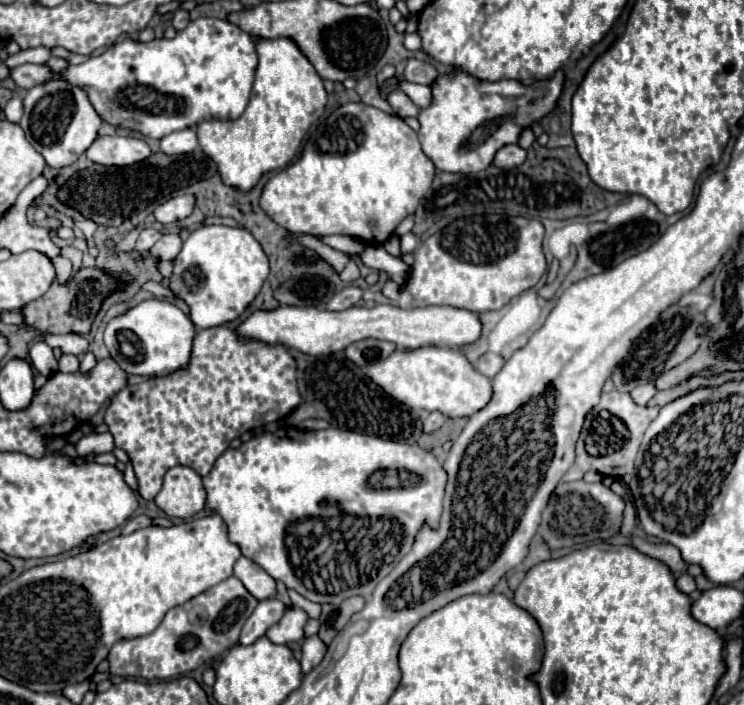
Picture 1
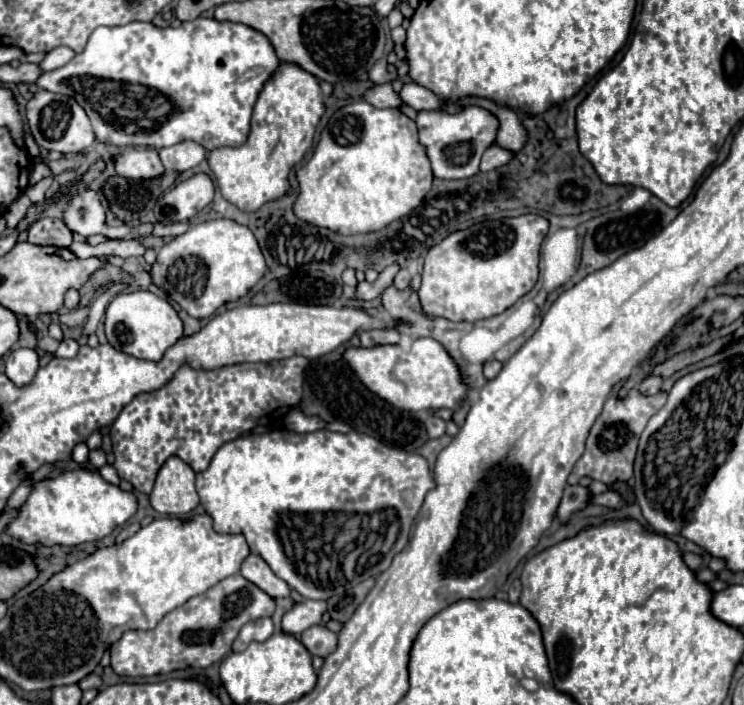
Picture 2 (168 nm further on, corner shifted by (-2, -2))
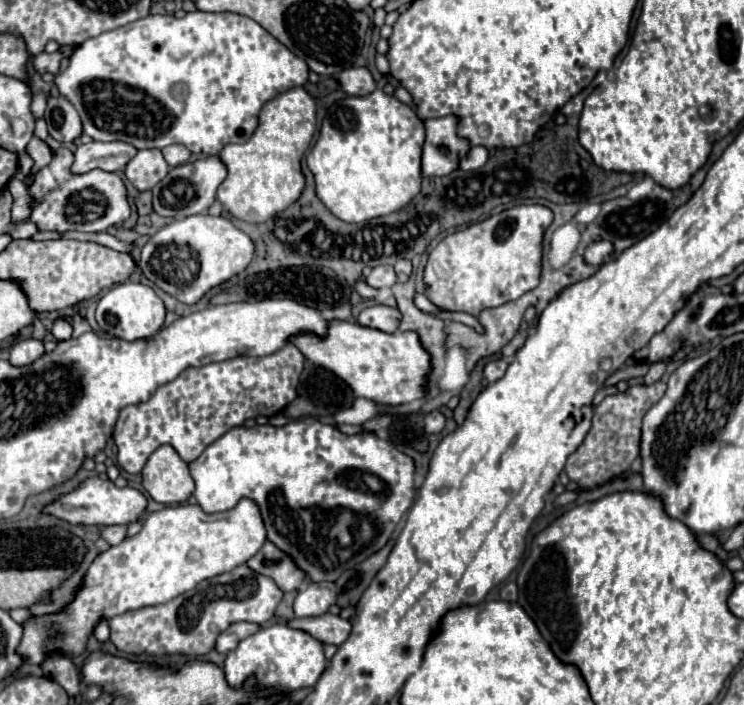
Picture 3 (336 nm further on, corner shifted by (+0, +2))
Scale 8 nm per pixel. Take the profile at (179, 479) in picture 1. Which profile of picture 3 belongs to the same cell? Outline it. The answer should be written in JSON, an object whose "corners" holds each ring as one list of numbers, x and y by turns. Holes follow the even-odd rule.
{"corners":[[161,445,155,449,147,459,141,475,143,487,149,491,149,495,165,505,185,503,195,489,187,463,171,445]]}

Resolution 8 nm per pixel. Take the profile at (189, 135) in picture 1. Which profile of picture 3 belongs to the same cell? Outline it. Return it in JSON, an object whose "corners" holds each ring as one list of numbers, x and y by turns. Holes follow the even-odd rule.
{"corners":[[169,145,169,147,163,149,163,157,169,163,169,167,177,167,177,165,187,163,189,157,191,157,191,153,183,145]]}

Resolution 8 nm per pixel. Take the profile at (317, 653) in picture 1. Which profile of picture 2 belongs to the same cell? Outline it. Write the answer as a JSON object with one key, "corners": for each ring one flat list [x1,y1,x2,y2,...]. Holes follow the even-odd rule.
{"corners":[[313,625,311,629,301,633,301,643,307,647,311,655,327,657,337,645,337,635,325,629,323,625]]}

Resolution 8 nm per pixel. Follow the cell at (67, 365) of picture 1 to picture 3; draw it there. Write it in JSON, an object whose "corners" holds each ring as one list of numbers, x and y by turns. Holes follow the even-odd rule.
{"corners":[[55,319,53,321,53,327,51,327,51,333,53,333,53,337,57,339,57,341,65,341,65,339,69,339,71,337,71,333,73,333,73,329,71,329,71,323,67,321,67,319]]}

